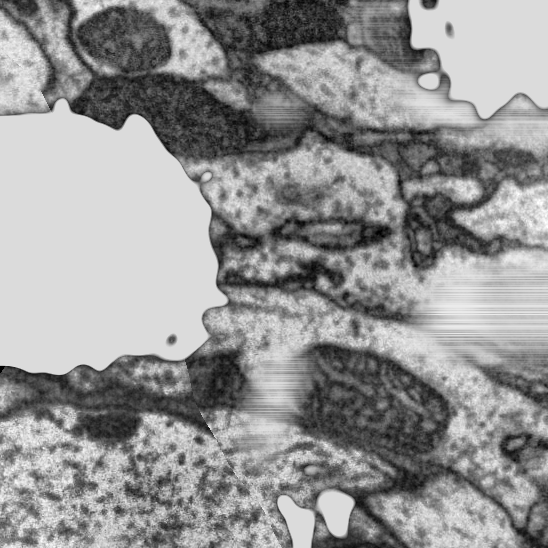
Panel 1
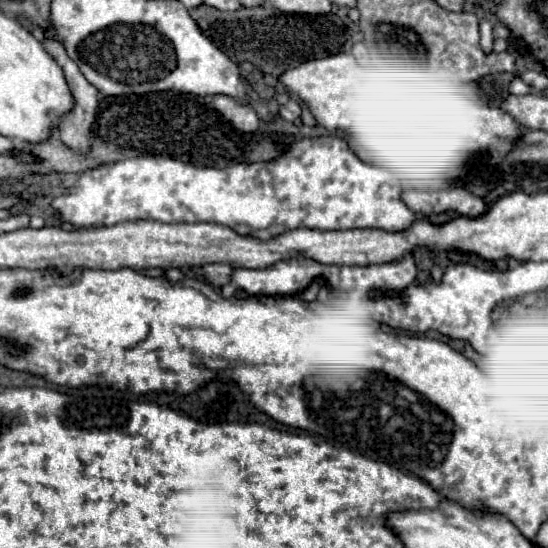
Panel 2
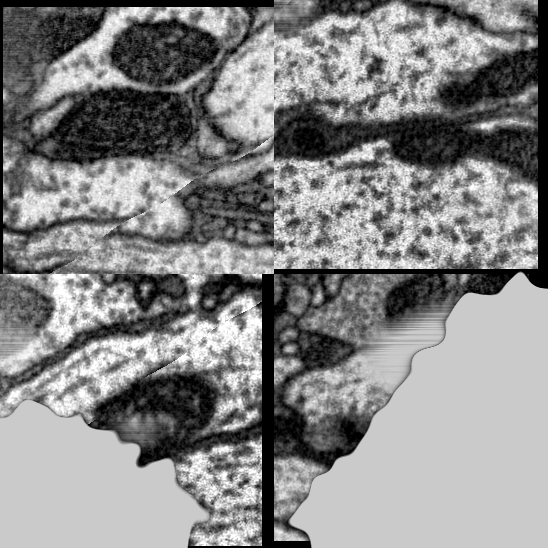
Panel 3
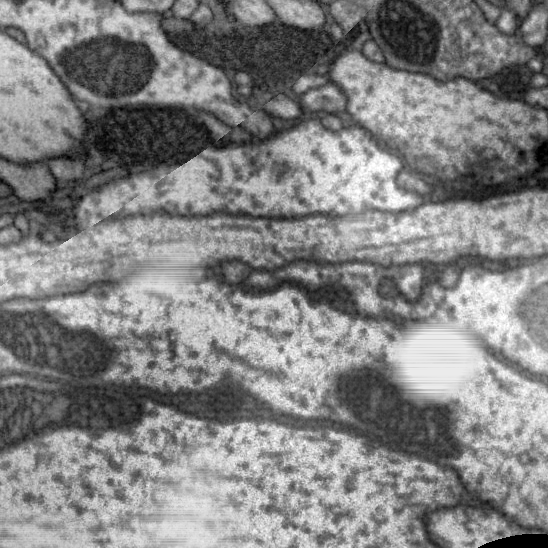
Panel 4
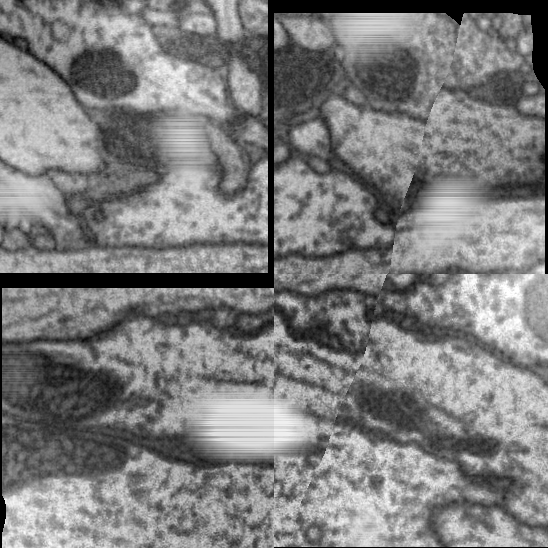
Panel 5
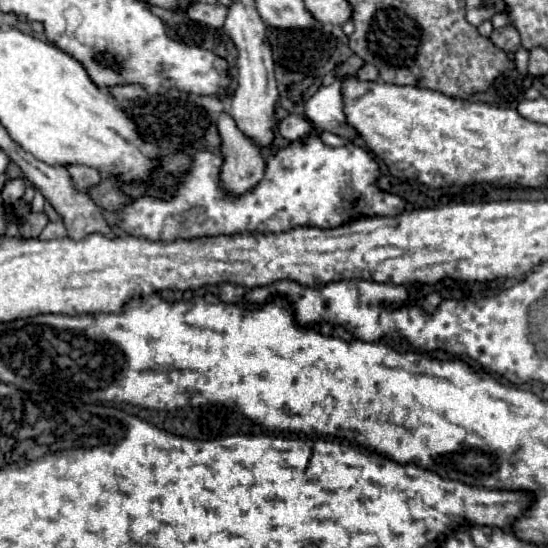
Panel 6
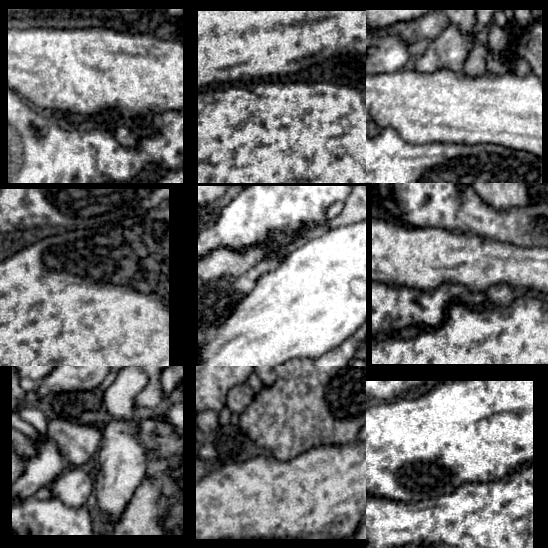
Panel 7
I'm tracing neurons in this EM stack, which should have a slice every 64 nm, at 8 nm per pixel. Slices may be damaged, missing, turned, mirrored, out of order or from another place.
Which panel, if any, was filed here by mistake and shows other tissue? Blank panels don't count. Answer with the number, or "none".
none

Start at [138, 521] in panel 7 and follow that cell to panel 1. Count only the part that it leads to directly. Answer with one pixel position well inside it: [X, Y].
[231, 94]

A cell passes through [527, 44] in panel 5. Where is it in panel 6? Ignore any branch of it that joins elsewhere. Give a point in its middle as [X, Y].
[521, 58]

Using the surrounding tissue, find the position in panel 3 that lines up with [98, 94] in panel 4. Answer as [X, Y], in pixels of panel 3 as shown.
[177, 81]

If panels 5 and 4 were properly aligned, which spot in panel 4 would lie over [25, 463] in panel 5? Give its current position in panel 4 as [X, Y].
[40, 423]

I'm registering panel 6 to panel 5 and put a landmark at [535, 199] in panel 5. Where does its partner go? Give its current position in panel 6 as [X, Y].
[533, 203]

